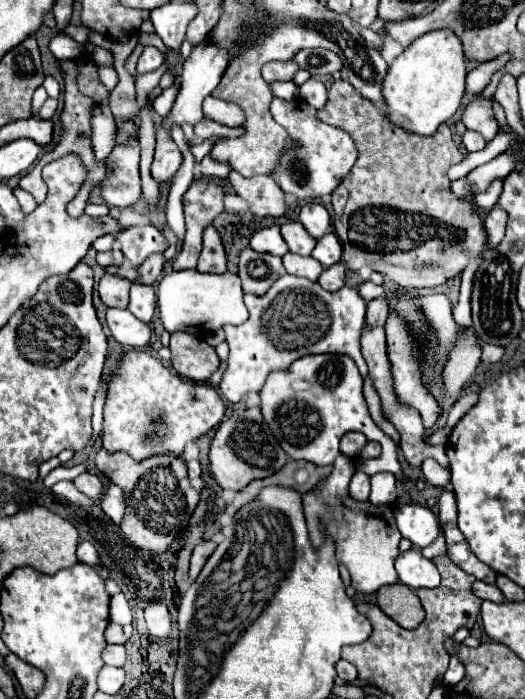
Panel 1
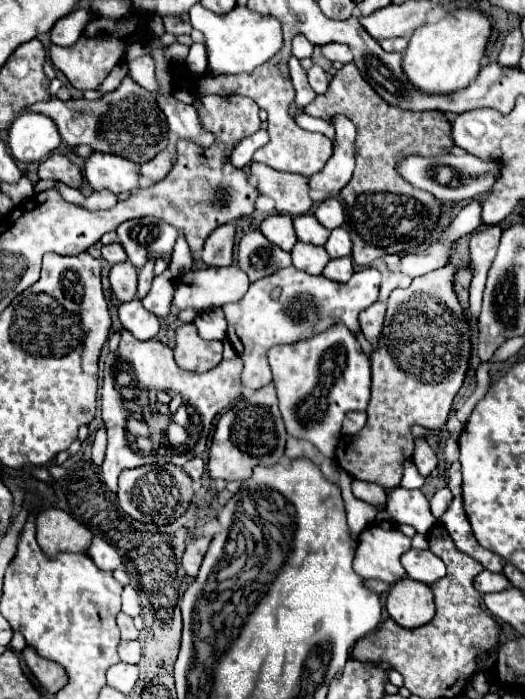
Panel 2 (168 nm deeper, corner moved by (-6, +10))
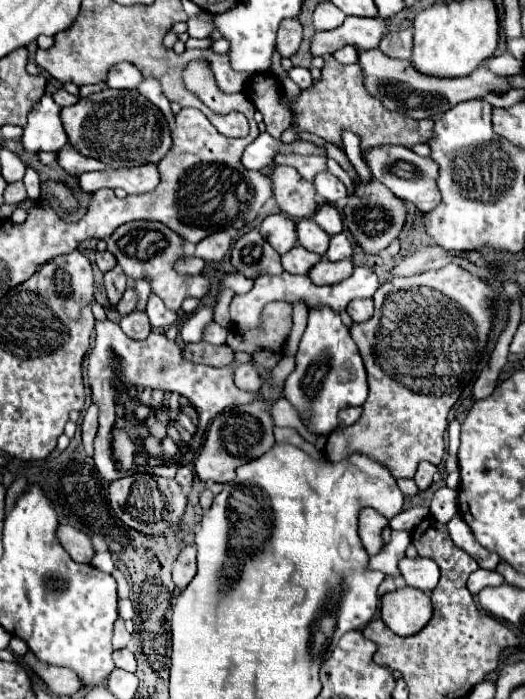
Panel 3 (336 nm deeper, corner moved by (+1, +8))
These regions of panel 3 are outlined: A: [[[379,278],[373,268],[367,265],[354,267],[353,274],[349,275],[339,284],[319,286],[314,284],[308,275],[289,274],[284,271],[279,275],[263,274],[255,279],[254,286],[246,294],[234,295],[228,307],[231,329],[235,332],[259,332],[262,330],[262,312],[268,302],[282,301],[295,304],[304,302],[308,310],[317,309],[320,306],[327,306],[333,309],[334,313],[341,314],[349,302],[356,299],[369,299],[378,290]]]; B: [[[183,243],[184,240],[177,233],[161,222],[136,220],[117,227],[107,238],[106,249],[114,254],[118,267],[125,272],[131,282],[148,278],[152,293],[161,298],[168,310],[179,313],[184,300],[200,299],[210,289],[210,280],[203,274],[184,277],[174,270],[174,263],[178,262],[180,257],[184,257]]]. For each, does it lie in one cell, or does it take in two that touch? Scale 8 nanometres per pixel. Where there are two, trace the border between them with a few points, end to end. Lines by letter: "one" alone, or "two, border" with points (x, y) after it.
A: one
B: one

